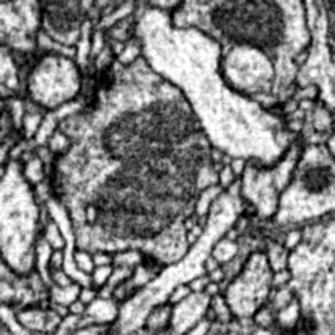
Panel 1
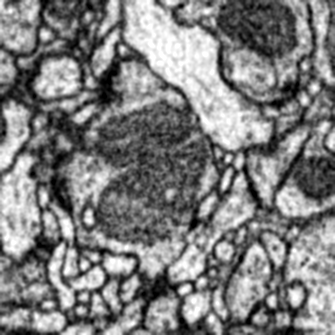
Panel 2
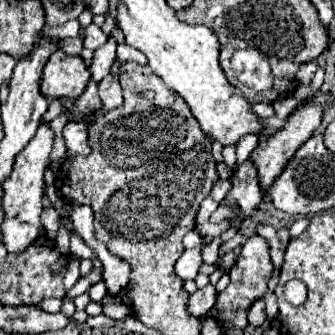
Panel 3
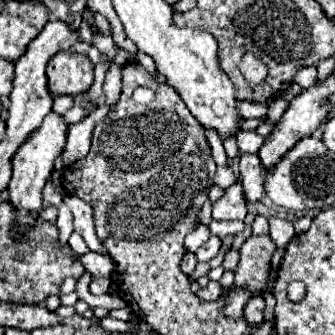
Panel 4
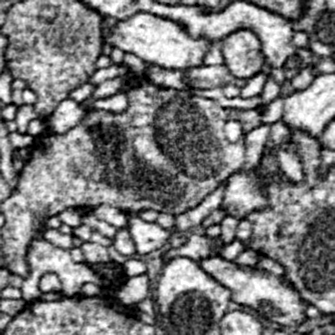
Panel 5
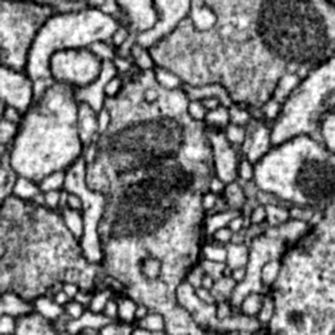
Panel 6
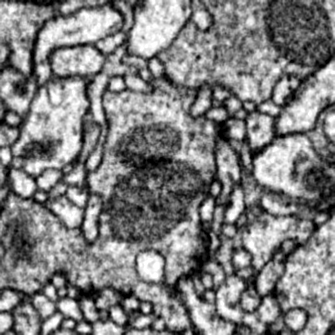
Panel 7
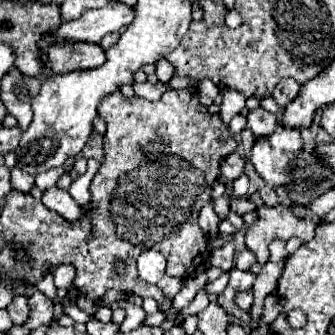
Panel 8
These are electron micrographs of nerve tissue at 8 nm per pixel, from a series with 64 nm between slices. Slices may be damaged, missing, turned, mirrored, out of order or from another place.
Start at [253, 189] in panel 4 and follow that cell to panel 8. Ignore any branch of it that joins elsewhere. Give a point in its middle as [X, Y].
[263, 124]

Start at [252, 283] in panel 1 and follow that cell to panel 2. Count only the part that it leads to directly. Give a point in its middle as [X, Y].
[248, 287]

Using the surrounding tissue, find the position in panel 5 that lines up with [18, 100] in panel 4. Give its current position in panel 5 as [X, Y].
[201, 7]

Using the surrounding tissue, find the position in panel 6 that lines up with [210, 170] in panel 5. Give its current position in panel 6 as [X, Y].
[179, 126]

